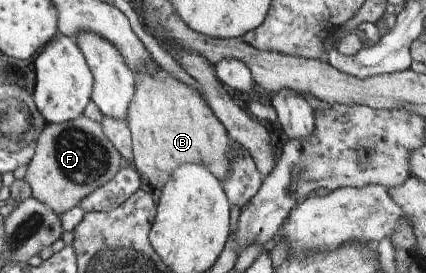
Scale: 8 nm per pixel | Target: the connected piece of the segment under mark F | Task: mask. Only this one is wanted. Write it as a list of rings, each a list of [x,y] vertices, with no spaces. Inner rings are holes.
[[[84,115],[63,124],[47,123],[44,126],[35,147],[35,156],[28,164],[25,180],[30,184],[32,197],[42,202],[49,210],[59,217],[78,207],[80,200],[86,198],[100,186],[104,186],[116,177],[120,171],[120,153],[112,142],[104,135],[103,126]]]

